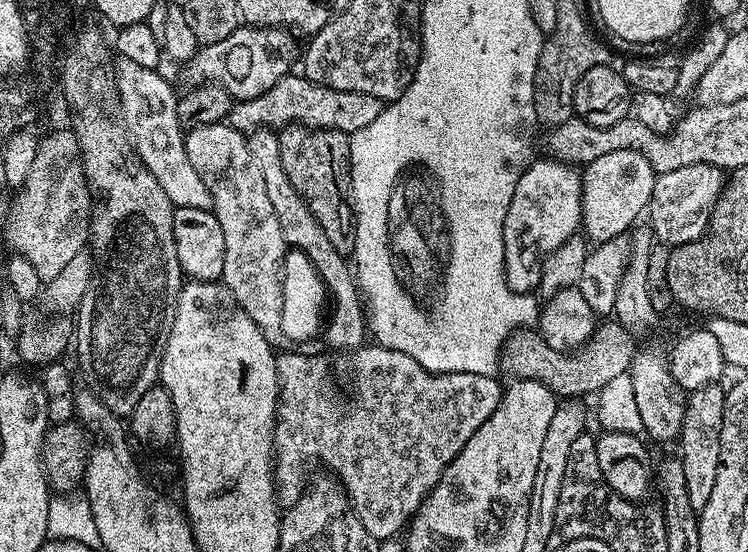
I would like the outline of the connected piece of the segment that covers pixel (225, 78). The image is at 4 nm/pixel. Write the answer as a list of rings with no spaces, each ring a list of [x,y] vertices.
[[[238,27],[234,30],[234,34],[230,34],[230,38],[222,38],[222,42],[197,47],[194,55],[189,60],[183,61],[185,85],[217,84],[225,88],[236,102],[258,98],[258,94],[266,94],[266,90],[270,90],[270,86],[274,86],[274,82],[278,82],[283,76],[287,76],[293,71],[292,63],[295,60],[297,63],[298,60],[295,38],[297,39],[291,31],[282,28]]]

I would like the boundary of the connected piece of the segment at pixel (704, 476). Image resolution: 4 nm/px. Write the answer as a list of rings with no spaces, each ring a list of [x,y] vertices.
[[[719,383],[707,384],[688,393],[686,418],[682,418],[682,430],[678,441],[678,455],[686,474],[686,490],[690,506],[700,513],[714,491],[714,481],[718,475],[718,453],[722,451],[722,410],[725,389]]]

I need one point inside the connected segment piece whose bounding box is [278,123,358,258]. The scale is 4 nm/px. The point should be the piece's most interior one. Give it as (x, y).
(310, 156)

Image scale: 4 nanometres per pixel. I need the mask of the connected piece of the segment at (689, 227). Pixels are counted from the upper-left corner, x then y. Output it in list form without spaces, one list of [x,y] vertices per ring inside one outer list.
[[[712,164],[682,166],[682,170],[659,173],[654,182],[654,190],[646,213],[646,220],[651,227],[653,237],[667,246],[694,242],[708,229],[712,207],[715,206],[725,183],[725,173]]]

